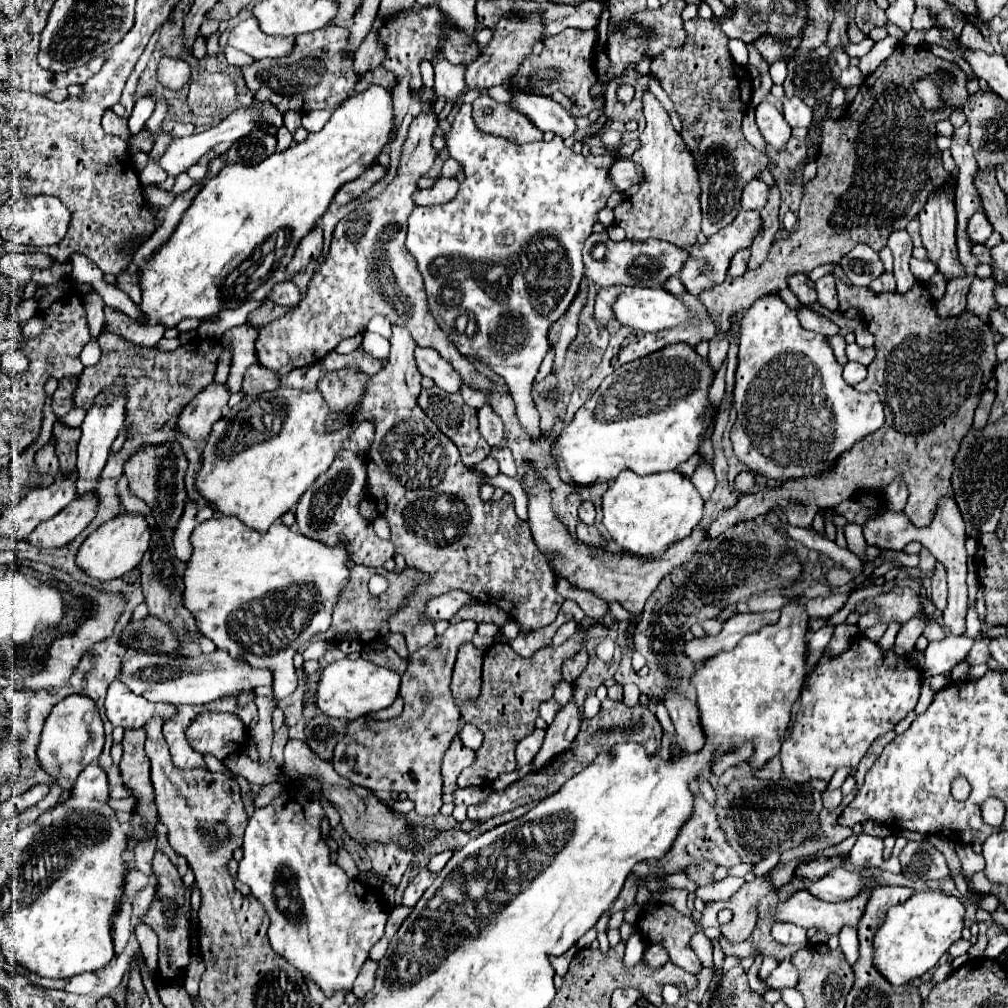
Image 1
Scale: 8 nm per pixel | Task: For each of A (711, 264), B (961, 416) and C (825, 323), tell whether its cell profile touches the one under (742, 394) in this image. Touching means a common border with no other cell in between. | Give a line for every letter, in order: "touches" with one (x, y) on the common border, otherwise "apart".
A: apart
B: touches (839, 456)
C: touches (808, 329)

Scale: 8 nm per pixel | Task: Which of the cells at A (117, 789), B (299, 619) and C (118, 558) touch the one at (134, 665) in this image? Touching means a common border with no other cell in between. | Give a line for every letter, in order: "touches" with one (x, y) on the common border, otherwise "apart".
A: apart
B: touches (248, 663)
C: apart

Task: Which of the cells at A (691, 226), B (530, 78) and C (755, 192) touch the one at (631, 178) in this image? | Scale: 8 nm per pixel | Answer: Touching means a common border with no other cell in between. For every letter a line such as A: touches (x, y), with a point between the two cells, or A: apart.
A: touches (645, 176)
B: apart
C: apart

